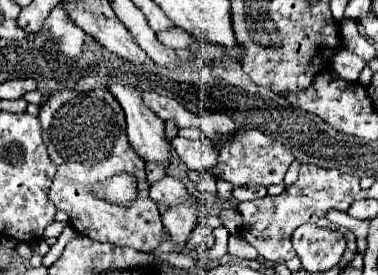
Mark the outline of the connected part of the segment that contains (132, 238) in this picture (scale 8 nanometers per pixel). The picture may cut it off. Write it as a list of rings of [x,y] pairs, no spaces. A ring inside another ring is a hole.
[[[55,91],[41,107],[39,121],[49,159],[57,167],[53,185],[49,189],[49,199],[57,209],[69,215],[71,227],[75,227],[81,235],[101,243],[107,241],[145,253],[151,253],[155,247],[159,247],[165,237],[161,213],[157,203],[149,197],[145,163],[135,155],[127,141],[125,115],[111,91]],[[117,173],[131,173],[137,179],[137,199],[129,207],[107,203],[91,191],[91,185],[97,183],[95,179]]]

